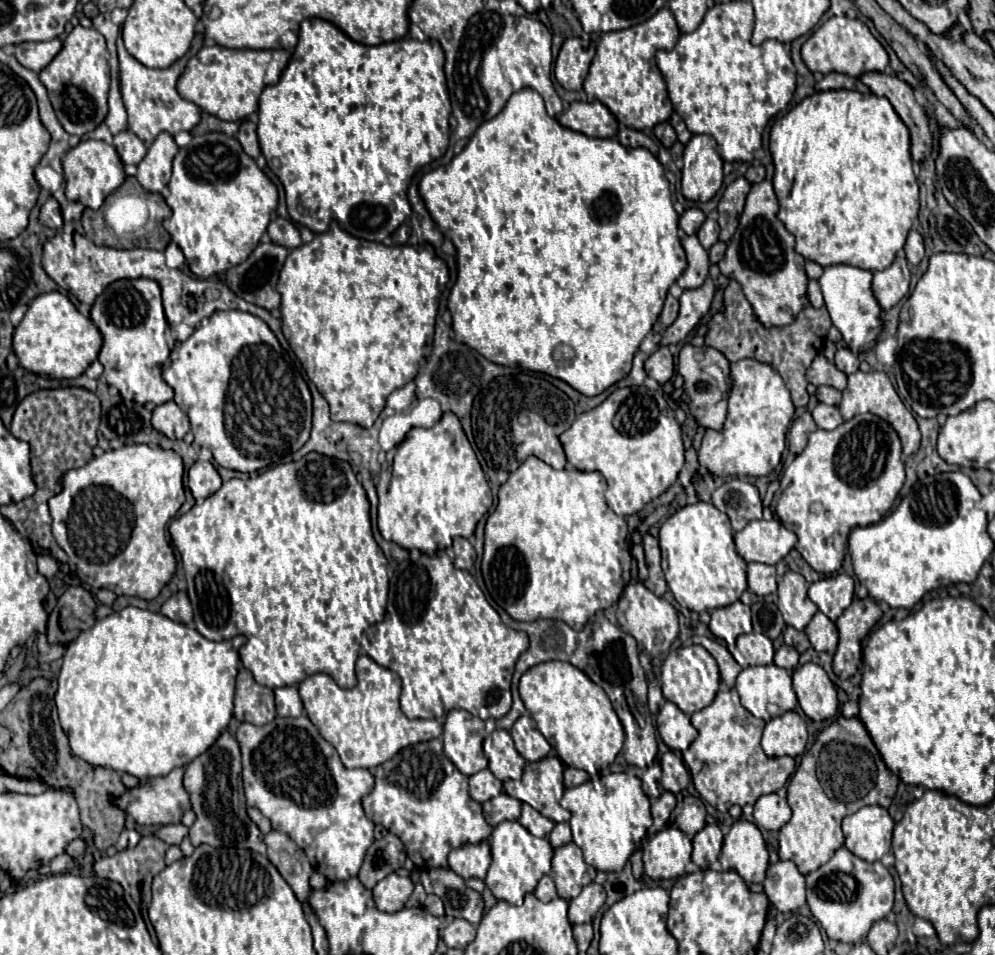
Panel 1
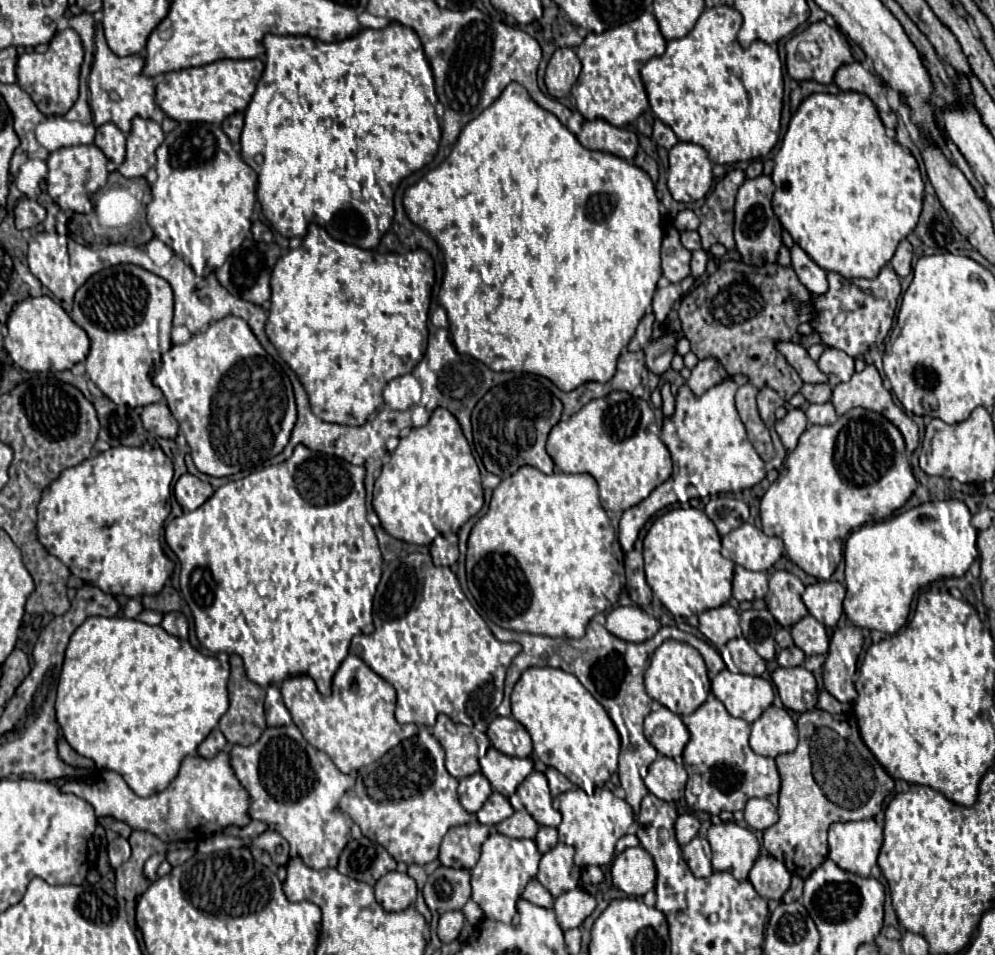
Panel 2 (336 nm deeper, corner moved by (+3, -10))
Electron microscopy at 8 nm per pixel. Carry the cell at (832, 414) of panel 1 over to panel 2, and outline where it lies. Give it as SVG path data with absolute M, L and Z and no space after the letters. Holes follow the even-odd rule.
M823 402L823 404L809 404L809 408L805 410L809 424L833 424L839 416L833 410L831 402Z

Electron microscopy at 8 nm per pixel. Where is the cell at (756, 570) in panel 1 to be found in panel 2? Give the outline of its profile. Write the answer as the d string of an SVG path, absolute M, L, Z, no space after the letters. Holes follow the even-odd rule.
M735 566L733 576L733 598L743 600L757 600L767 594L767 574L765 572L751 572L743 566Z

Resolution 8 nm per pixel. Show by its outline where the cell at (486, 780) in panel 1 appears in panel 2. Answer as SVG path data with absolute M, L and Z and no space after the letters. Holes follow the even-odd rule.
M479 772L459 780L459 790L457 790L459 802L463 804L463 808L469 814L475 814L485 804L485 800L489 798L491 792L493 790L491 790L489 780L483 774L479 774Z

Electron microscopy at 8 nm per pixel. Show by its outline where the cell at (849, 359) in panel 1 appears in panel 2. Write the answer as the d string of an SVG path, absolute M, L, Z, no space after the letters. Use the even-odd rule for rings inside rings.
M825 348L825 352L817 360L817 364L819 364L821 372L827 374L831 386L835 386L839 382L849 382L849 378L855 372L853 358L837 348Z

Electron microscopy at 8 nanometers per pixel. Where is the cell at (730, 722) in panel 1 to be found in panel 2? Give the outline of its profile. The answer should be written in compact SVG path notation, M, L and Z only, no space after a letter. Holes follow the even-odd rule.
M709 694L693 714L683 716L683 722L691 734L683 750L683 764L689 774L685 800L693 810L707 814L719 814L723 810L735 812L743 810L747 800L753 796L767 798L779 792L781 784L775 760L751 750L749 724L741 718L733 718L713 694ZM719 770L727 770L731 774L723 774L723 780L717 780Z

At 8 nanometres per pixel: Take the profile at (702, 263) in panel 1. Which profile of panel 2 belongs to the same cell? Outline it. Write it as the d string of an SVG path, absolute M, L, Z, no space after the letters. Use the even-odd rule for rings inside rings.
M669 228L665 232L663 246L661 246L663 276L669 282L681 282L683 278L689 276L689 262L691 262L691 252L681 246L679 232L675 228Z

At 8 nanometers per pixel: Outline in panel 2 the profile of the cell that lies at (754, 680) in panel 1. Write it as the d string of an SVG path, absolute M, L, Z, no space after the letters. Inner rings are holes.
M727 668L711 680L711 692L723 702L727 712L735 718L743 718L749 724L757 720L757 714L765 706L773 704L773 686L761 676L733 674Z

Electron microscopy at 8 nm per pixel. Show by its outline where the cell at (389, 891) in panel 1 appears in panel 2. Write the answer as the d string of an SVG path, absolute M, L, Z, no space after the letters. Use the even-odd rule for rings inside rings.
M393 870L377 880L375 898L387 912L401 912L415 902L417 884L409 874Z

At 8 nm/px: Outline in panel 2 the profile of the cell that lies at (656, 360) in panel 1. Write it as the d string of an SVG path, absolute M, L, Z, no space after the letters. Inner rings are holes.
M663 334L657 340L651 340L645 346L645 364L651 372L661 376L671 366L671 358L675 356L675 334Z

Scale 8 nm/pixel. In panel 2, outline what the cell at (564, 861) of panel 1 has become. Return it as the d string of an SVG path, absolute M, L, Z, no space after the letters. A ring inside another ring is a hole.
M561 842L553 850L543 854L537 880L551 892L551 896L559 896L577 888L581 870L573 864L573 854L575 850Z

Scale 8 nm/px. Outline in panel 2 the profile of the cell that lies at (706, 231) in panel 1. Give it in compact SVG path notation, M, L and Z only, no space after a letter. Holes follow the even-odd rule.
M683 232L681 234L681 244L687 248L687 250L699 250L701 248L701 240L699 240L699 234L697 232Z

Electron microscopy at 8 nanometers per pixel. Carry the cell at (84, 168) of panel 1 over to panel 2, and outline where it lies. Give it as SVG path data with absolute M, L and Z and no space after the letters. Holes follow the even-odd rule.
M69 146L69 148L59 148L49 154L47 158L47 194L53 198L53 202L61 210L73 210L73 212L91 212L91 200L89 196L95 194L99 188L105 186L107 182L107 158L97 150L97 146Z

